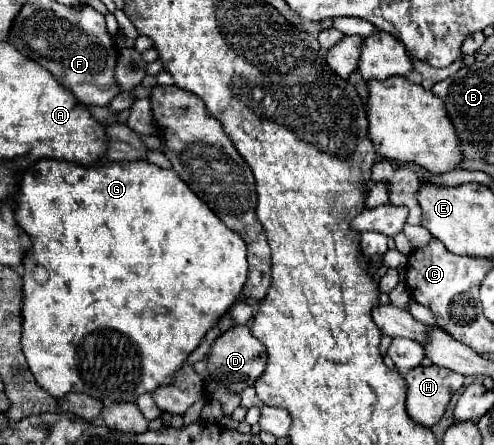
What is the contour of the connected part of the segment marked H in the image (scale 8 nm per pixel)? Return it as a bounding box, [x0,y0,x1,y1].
[405,365,465,427]

